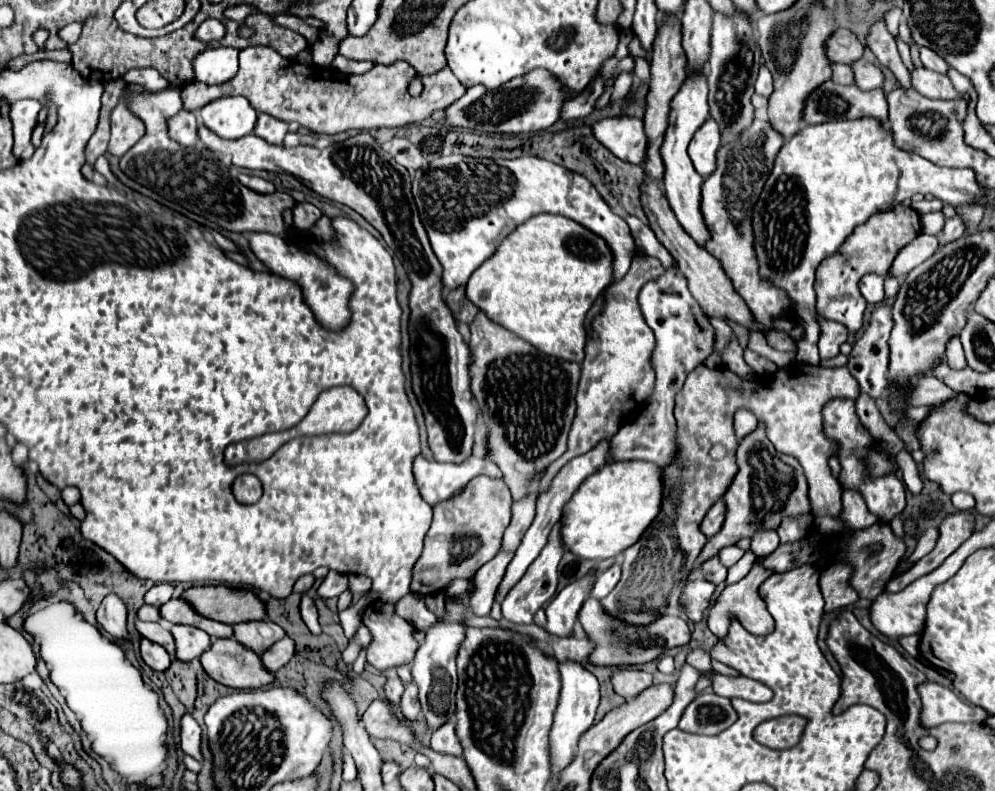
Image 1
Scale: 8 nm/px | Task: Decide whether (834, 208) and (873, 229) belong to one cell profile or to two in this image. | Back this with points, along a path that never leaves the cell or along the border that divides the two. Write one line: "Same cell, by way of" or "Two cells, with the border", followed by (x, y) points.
Two cells, with the border (842, 244), (846, 243), (847, 237), (850, 237), (851, 233), (854, 233), (854, 230), (860, 224), (865, 224), (874, 214), (892, 209)

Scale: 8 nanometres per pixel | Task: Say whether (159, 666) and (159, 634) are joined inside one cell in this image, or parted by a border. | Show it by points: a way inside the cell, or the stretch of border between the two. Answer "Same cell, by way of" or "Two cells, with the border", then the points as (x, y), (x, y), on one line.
Two cells, with the border (143, 637), (163, 646), (172, 661)

